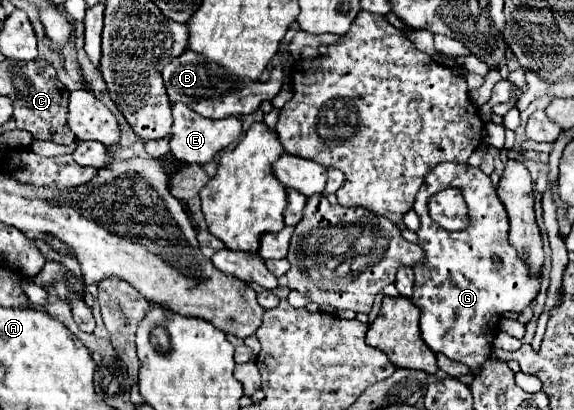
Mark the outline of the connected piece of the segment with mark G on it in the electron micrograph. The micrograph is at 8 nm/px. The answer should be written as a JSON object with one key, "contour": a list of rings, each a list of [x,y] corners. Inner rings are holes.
{"contour":[[[459,162],[437,164],[425,176],[413,210],[421,220],[417,242],[425,252],[425,258],[413,266],[415,292],[411,298],[421,310],[421,338],[433,352],[441,352],[453,362],[463,362],[471,368],[471,374],[477,374],[491,356],[497,322],[505,312],[521,314],[535,300],[541,288],[541,276],[531,274],[529,266],[509,244],[509,218],[505,206],[501,206],[489,176],[479,168]],[[443,188],[459,188],[465,198],[469,226],[461,232],[443,230],[427,212],[429,198]],[[493,258],[499,258],[503,266],[495,266]]]}

